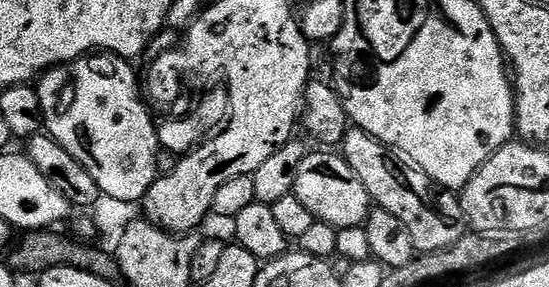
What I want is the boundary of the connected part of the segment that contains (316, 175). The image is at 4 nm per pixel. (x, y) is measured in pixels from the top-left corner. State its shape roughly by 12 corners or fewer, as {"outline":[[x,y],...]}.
{"outline":[[307,152],[293,197],[315,221],[365,226],[372,202],[337,152]]}

